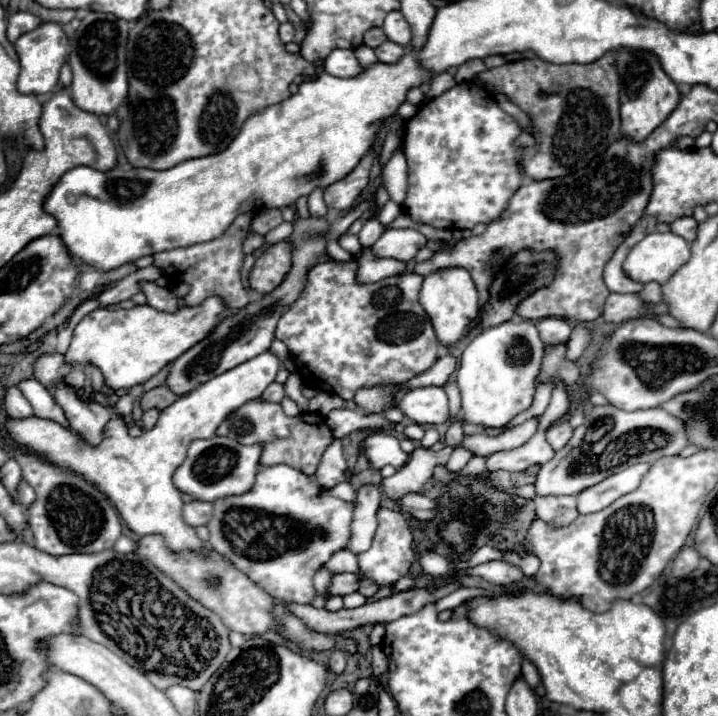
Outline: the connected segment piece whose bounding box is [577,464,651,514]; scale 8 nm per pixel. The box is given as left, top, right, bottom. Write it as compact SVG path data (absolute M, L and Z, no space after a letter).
M633 464L633 466L625 468L625 470L621 470L619 474L611 474L603 482L583 490L581 494L577 494L577 510L579 510L579 514L599 512L599 510L607 508L609 504L613 504L617 498L637 490L643 474L649 468L651 468L651 464Z

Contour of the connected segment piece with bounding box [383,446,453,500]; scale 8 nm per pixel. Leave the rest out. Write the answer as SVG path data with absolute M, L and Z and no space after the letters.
M443 446L441 450L433 448L415 448L403 468L399 468L391 478L383 480L385 496L391 500L403 498L403 494L423 492L425 484L431 480L437 464L447 464L453 446Z

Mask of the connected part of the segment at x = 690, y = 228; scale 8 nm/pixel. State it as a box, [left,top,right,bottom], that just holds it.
[669,216,697,242]

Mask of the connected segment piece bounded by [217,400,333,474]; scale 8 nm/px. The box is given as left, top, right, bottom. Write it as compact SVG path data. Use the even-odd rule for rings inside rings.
M249 400L239 410L235 410L217 430L219 436L229 436L243 444L259 444L263 446L263 454L259 464L289 464L307 474L313 474L319 466L319 460L325 448L333 442L333 434L325 420L319 414L299 414L295 418L287 416L281 410L281 404L265 402L265 400Z

